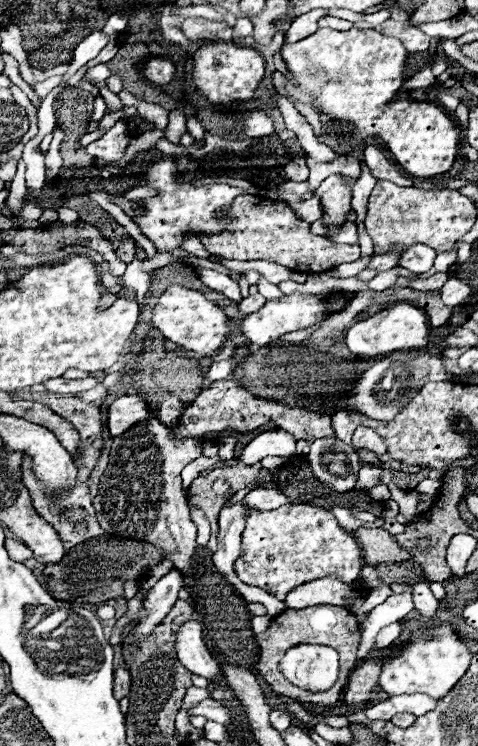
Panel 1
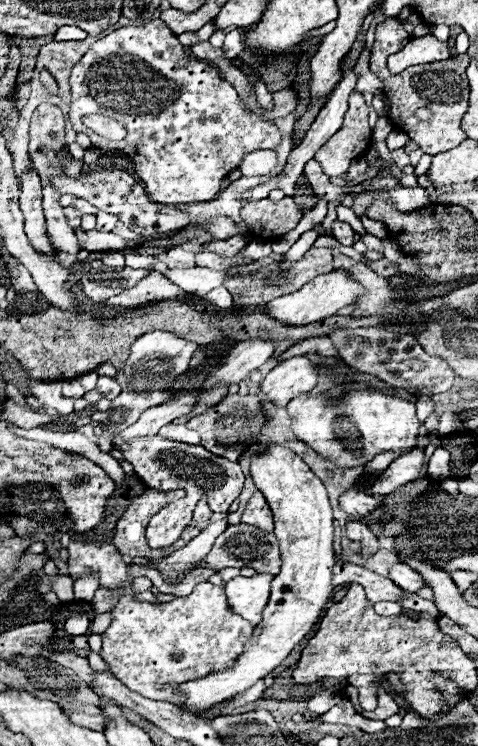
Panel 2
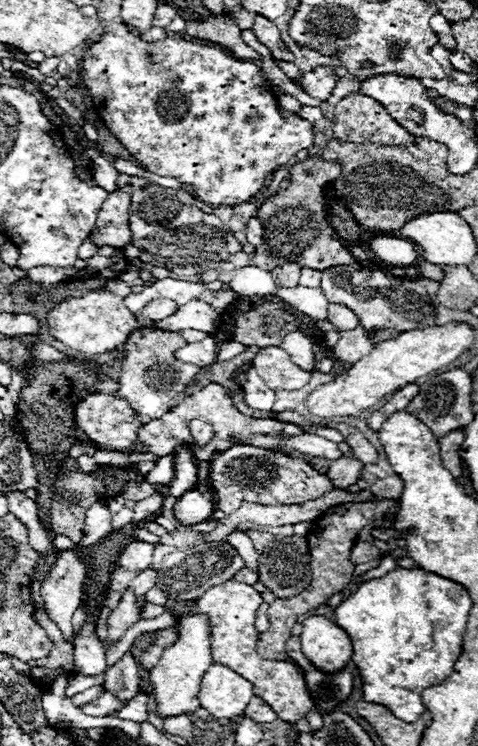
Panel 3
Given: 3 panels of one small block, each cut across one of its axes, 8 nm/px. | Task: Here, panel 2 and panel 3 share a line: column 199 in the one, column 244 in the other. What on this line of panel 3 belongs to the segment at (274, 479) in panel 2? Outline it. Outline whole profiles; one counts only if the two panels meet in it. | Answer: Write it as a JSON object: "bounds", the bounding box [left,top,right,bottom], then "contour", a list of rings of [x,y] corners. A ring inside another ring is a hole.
{"bounds":[198,664,252,718],"contour":[[[222,664],[208,668],[198,692],[200,706],[216,718],[242,716],[252,696],[252,684]]]}

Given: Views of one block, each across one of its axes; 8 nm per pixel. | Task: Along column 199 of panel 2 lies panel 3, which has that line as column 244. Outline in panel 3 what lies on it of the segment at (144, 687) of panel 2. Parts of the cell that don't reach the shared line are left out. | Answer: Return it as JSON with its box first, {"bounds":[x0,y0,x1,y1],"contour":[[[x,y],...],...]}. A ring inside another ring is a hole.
{"bounds":[182,582,314,724],"contour":[[[224,582],[218,586],[208,588],[198,600],[194,608],[182,616],[190,614],[206,614],[210,624],[210,640],[212,640],[212,662],[222,664],[244,676],[254,686],[254,696],[262,698],[282,722],[294,724],[296,720],[304,718],[312,708],[314,702],[308,696],[304,674],[296,664],[280,662],[280,660],[264,660],[256,652],[258,630],[254,628],[256,610],[262,604],[262,594],[258,594],[252,586],[240,582]]]}

